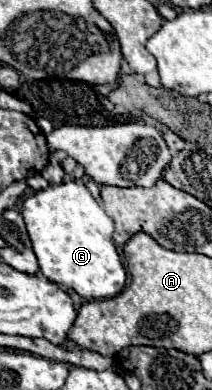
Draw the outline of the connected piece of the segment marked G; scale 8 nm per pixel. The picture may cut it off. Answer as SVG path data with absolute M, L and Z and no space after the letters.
M82 181L50 185L34 193L24 201L22 217L44 277L74 289L88 301L108 299L124 289L126 271L112 243L114 223Z

